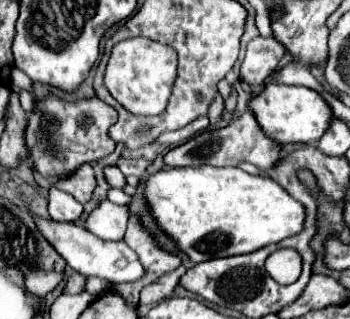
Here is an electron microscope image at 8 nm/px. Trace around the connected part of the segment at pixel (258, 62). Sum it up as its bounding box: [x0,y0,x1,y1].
[242,38,284,86]

